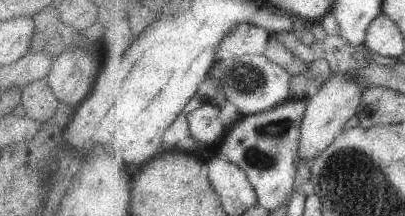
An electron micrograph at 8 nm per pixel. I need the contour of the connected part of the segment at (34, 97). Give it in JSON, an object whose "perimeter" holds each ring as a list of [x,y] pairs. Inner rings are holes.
{"perimeter":[[[39,78],[20,90],[22,94],[20,105],[26,117],[42,123],[52,118],[59,100],[50,90],[46,78]]]}

